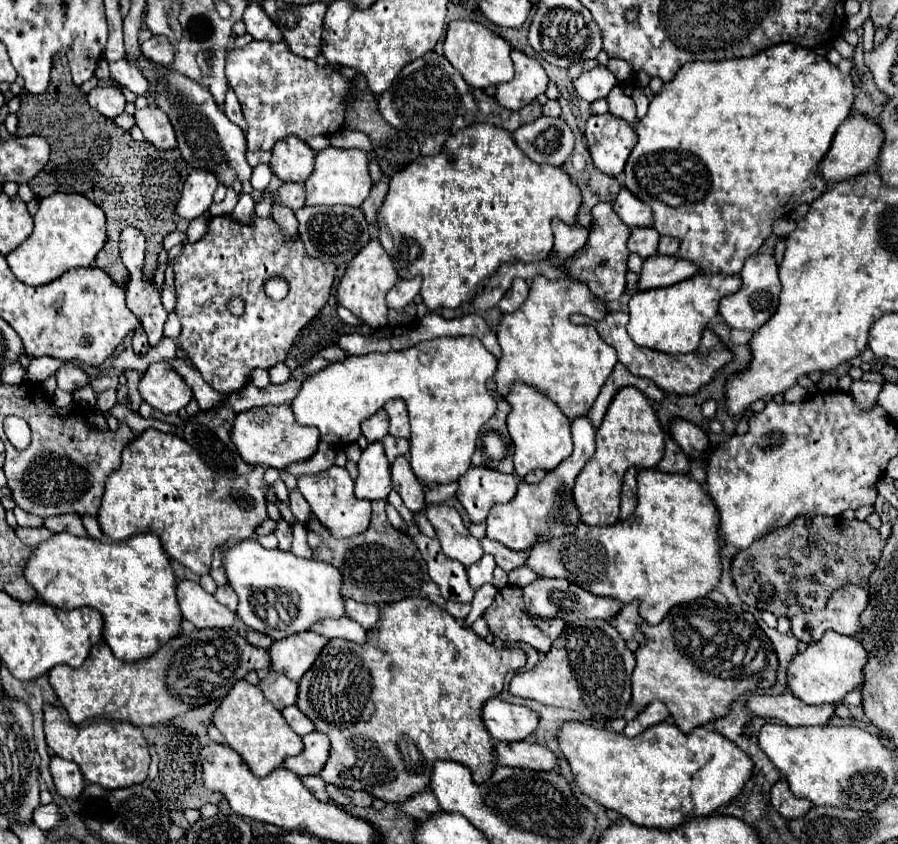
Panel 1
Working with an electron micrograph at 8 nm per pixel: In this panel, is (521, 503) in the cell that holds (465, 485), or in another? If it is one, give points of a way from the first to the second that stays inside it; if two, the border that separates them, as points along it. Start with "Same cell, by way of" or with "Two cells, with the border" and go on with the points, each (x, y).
Two cells, with the border (486, 522), (493, 505), (508, 503), (515, 497), (520, 480)

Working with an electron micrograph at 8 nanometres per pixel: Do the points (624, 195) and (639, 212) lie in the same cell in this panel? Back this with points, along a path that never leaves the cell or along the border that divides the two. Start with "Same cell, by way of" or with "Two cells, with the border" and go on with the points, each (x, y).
Same cell, by way of (631, 204)

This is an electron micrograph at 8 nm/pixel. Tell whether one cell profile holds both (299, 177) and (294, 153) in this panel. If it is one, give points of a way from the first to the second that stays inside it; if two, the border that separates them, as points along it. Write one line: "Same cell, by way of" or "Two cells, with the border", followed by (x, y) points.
Same cell, by way of (294, 166)

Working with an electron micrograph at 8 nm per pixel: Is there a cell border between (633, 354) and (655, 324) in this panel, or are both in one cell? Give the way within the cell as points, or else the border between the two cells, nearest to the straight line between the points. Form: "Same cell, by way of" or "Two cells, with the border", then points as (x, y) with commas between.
Two cells, with the border (627, 311), (629, 320), (626, 328), (635, 343), (655, 351), (662, 351), (663, 353), (683, 354)

